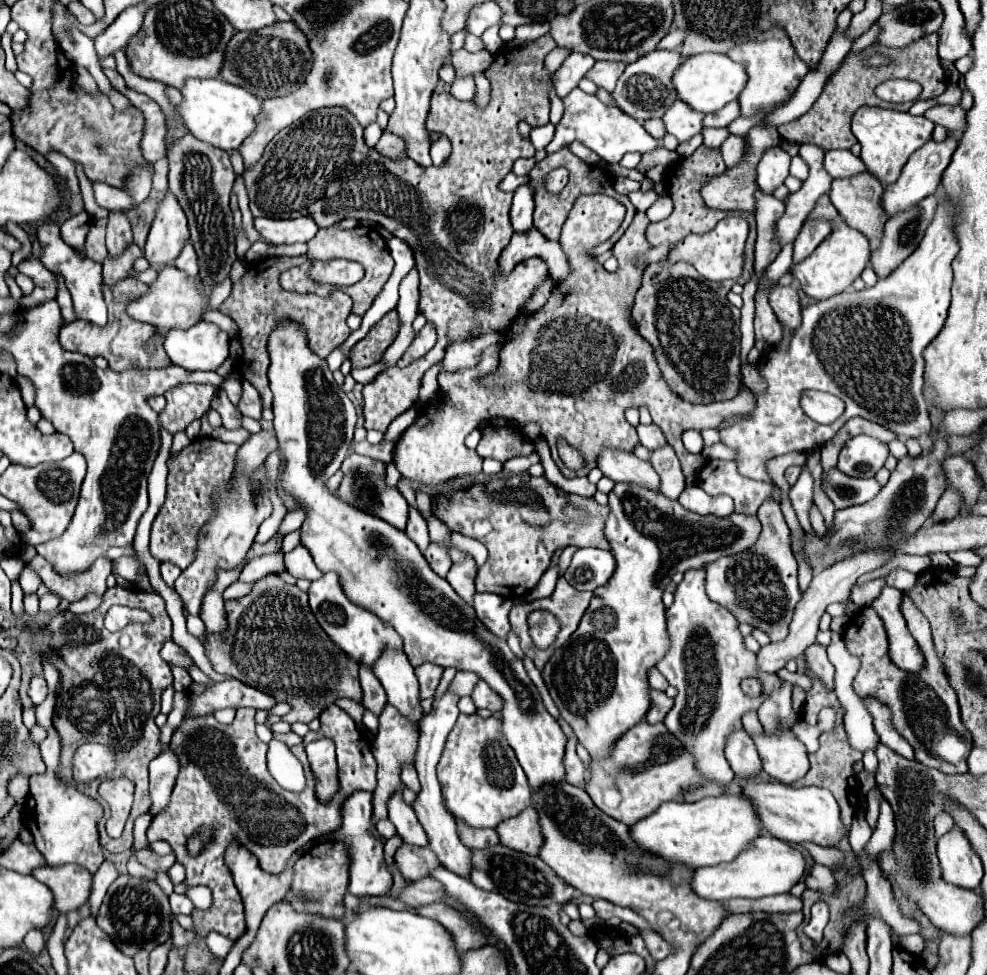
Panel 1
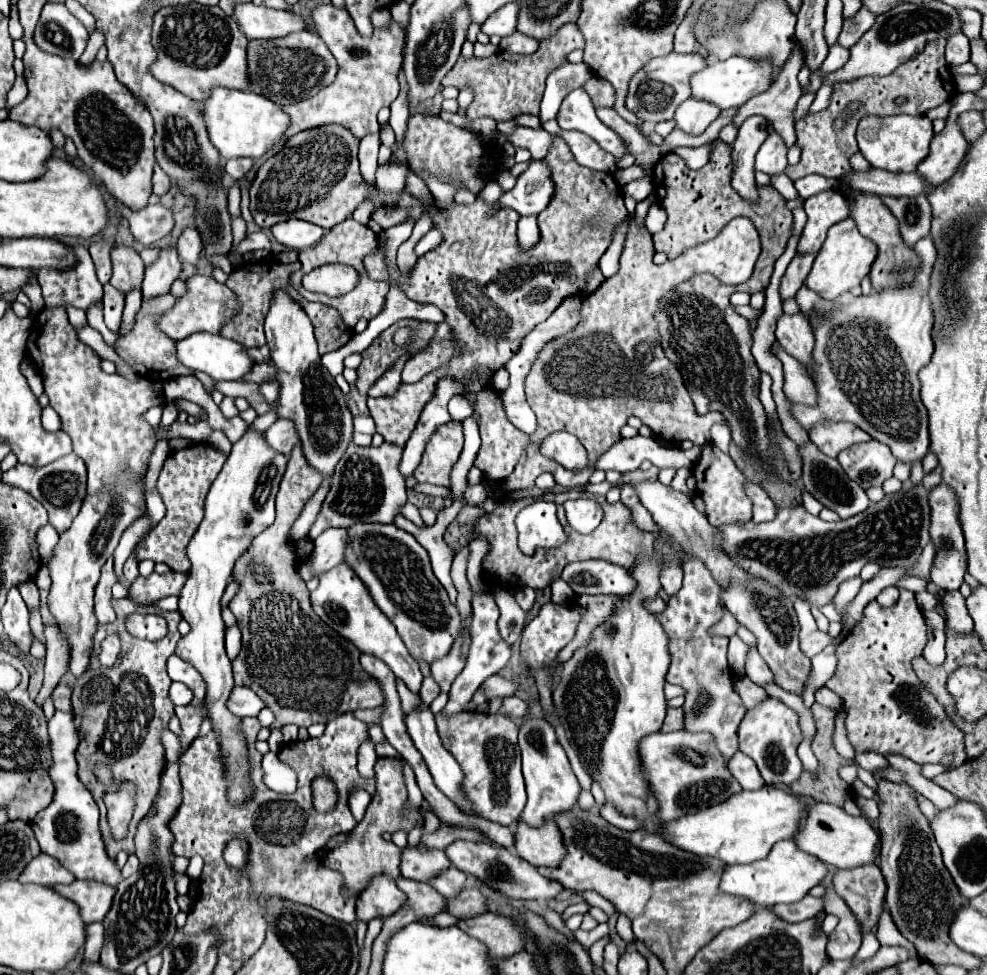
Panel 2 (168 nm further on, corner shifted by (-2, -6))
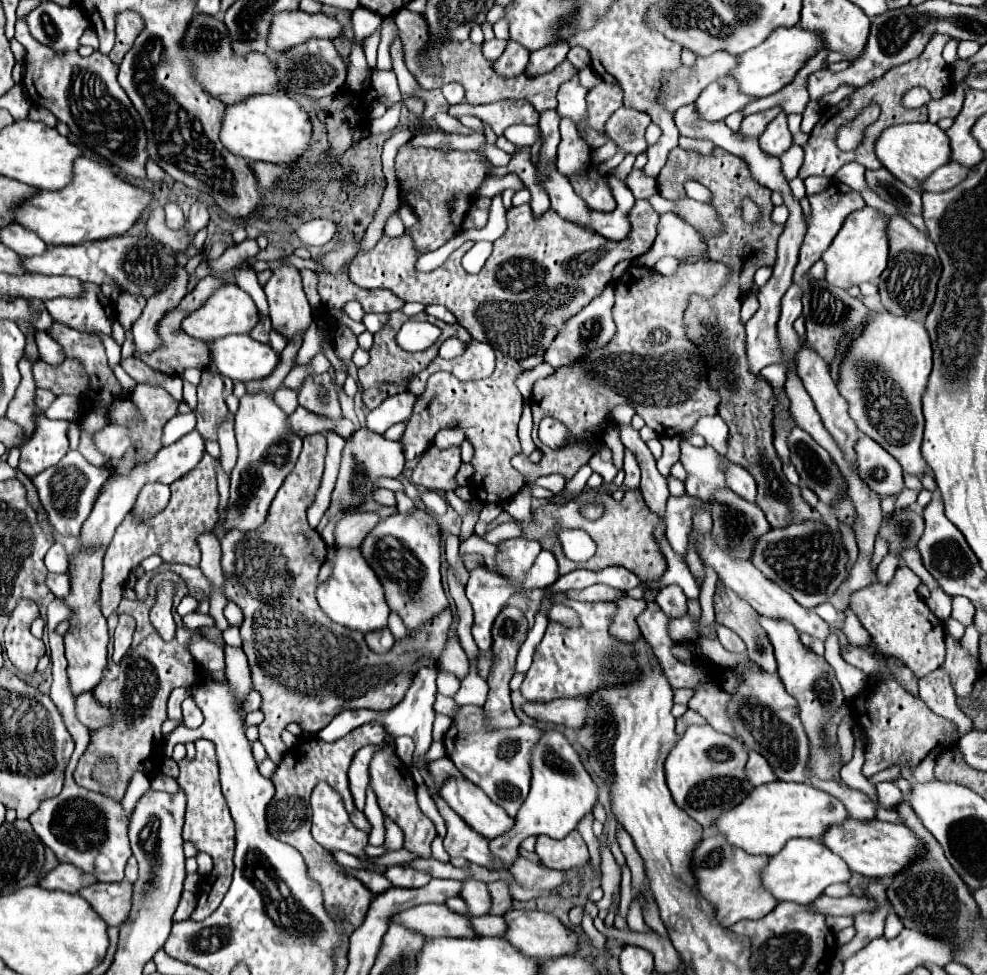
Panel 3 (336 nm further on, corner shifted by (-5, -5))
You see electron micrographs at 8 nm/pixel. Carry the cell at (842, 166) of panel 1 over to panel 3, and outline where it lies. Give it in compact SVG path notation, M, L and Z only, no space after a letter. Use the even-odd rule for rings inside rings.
M951 161L949 165L937 169L927 181L925 181L925 191L949 191L955 185L959 185L967 175L971 173L971 169L961 167L957 161Z

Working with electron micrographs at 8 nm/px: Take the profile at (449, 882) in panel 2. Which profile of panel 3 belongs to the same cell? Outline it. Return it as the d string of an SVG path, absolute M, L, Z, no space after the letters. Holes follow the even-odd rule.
M475 879L465 881L465 883L463 883L461 897L467 901L467 905L469 905L469 913L471 913L473 917L489 915L491 895L489 895L489 889L487 889L487 883L483 883L483 881L475 881Z

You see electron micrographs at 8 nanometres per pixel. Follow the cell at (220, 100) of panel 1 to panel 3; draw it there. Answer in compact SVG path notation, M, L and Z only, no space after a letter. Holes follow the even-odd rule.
M271 93L255 95L243 103L229 105L223 117L221 143L233 153L249 161L267 163L295 163L311 143L313 121L309 113L289 95Z

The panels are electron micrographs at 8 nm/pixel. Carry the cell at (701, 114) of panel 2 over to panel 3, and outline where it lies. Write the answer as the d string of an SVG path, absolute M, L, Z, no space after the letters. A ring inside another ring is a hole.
M721 77L719 81L711 83L701 97L695 101L697 111L707 121L721 121L727 115L741 111L745 105L753 103L757 97L745 95L739 91L737 81L733 77Z

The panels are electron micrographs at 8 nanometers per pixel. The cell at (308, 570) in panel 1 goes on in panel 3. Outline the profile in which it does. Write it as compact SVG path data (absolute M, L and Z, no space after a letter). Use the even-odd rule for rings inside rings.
M367 511L357 515L347 515L335 527L335 545L337 547L359 547L369 535L369 531L381 521L379 513Z

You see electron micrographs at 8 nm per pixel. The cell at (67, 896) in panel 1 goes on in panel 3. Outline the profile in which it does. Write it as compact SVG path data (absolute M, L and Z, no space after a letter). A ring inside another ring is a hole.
M95 883L79 891L79 895L105 919L109 925L121 925L129 917L133 883Z

